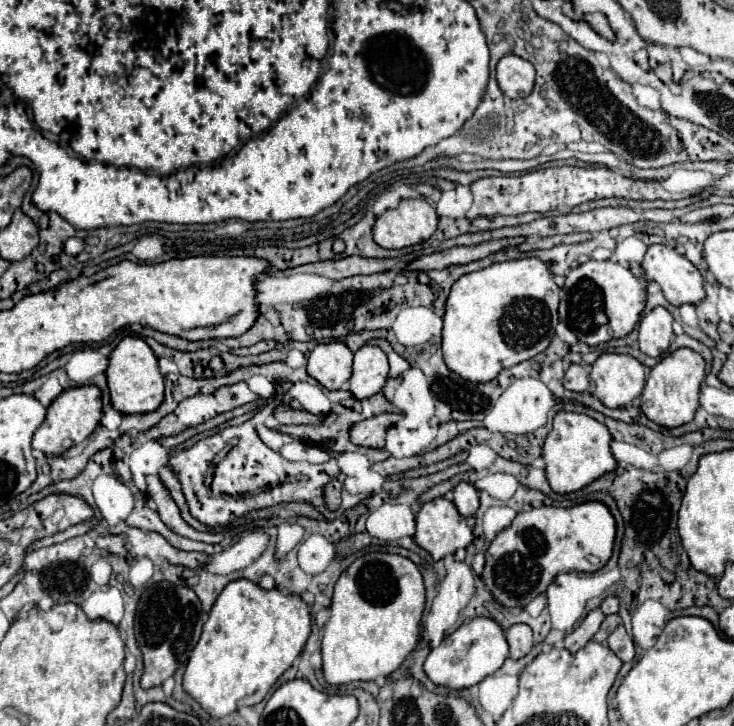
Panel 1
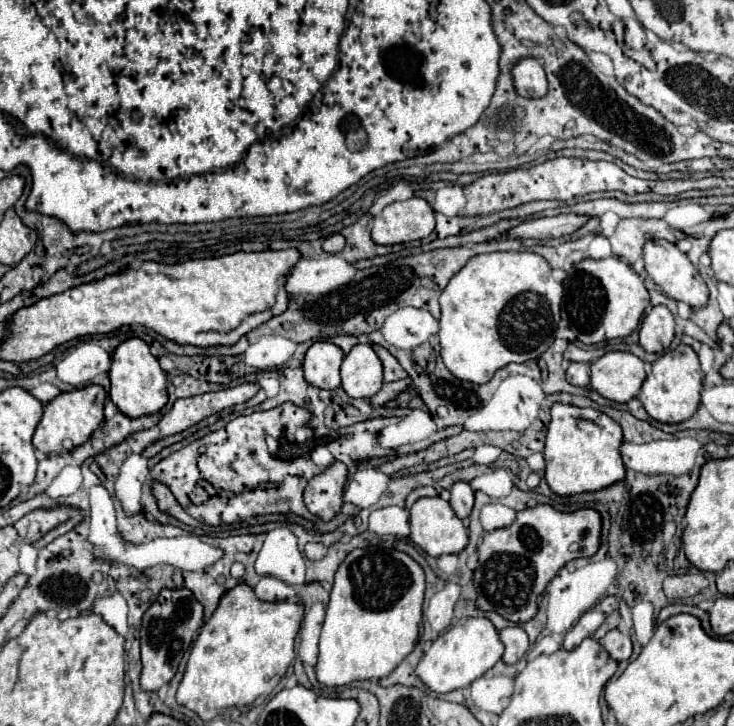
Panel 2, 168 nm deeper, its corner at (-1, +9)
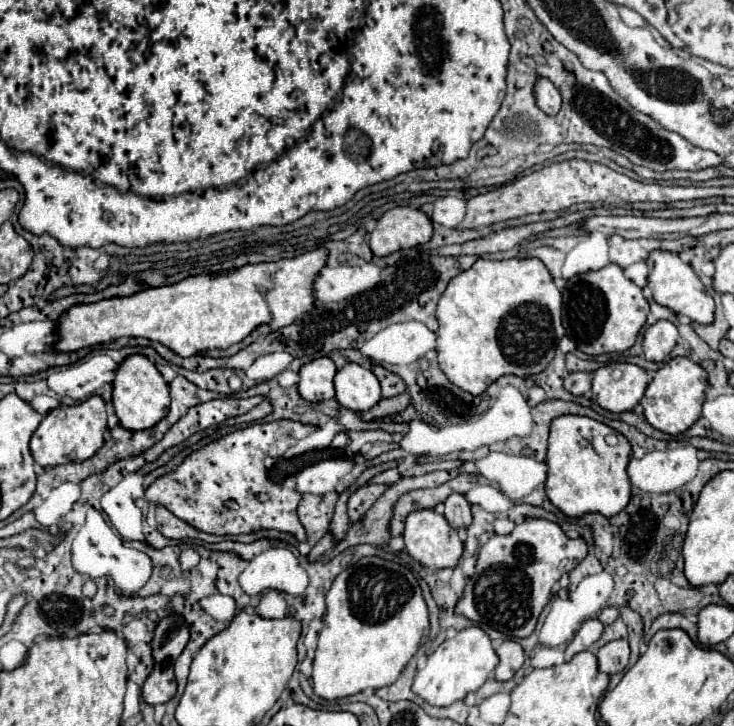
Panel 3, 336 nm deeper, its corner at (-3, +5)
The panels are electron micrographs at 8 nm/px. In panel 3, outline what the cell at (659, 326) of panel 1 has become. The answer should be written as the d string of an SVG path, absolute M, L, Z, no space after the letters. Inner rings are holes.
M659 319L655 325L647 327L647 331L645 331L645 339L643 339L645 359L665 361L669 357L669 353L673 351L677 339L679 339L677 327L667 319Z

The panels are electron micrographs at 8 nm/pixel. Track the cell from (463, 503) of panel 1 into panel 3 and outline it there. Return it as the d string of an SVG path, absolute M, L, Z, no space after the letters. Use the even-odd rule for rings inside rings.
M453 493L445 499L445 519L451 527L469 527L471 523L471 505L461 493Z

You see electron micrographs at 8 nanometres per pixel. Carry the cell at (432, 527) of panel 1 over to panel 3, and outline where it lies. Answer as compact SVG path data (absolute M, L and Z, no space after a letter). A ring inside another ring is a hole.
M419 509L419 511L409 513L407 523L405 523L405 531L403 531L403 539L405 539L405 551L415 561L419 561L421 565L425 565L429 569L455 567L463 555L463 543L457 535L457 529L453 529L449 525L445 515L439 515L433 509Z

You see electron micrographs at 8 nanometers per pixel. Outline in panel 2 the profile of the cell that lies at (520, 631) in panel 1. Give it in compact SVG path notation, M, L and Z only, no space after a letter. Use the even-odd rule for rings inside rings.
M511 625L511 627L503 629L503 631L499 633L499 639L501 639L503 645L505 645L505 653L503 653L501 661L507 663L507 665L519 661L519 659L525 655L525 651L529 649L527 633L525 633L519 625Z

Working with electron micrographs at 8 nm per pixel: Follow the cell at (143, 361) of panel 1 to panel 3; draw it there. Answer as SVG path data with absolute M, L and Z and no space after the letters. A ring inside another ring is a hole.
M133 353L117 367L117 375L113 381L113 407L119 423L125 429L141 431L153 427L167 415L169 401L169 385L163 381L163 375L145 355Z

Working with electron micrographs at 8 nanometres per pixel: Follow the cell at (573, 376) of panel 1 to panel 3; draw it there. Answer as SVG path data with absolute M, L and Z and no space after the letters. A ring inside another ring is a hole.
M569 373L569 377L565 379L565 389L573 395L585 395L591 391L591 373Z

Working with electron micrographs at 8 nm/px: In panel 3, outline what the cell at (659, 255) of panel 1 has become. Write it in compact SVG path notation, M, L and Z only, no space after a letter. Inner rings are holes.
M655 249L655 251L649 253L647 265L649 265L647 285L651 287L653 299L655 299L659 305L669 307L669 309L673 309L675 313L681 313L681 315L689 317L689 319L695 321L695 323L703 323L703 325L705 325L705 323L711 323L711 321L713 321L713 311L715 311L713 297L707 295L705 285L703 285L701 279L695 275L693 267L687 265L687 263L683 263L677 253Z

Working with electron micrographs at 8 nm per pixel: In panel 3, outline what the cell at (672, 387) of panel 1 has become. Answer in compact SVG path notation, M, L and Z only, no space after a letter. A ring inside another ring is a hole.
M675 357L669 359L653 377L653 381L647 385L647 391L641 399L641 405L645 409L647 421L669 435L679 435L687 431L701 415L701 405L705 399L705 387L707 387L707 373L701 369L701 365L693 363L689 357Z

